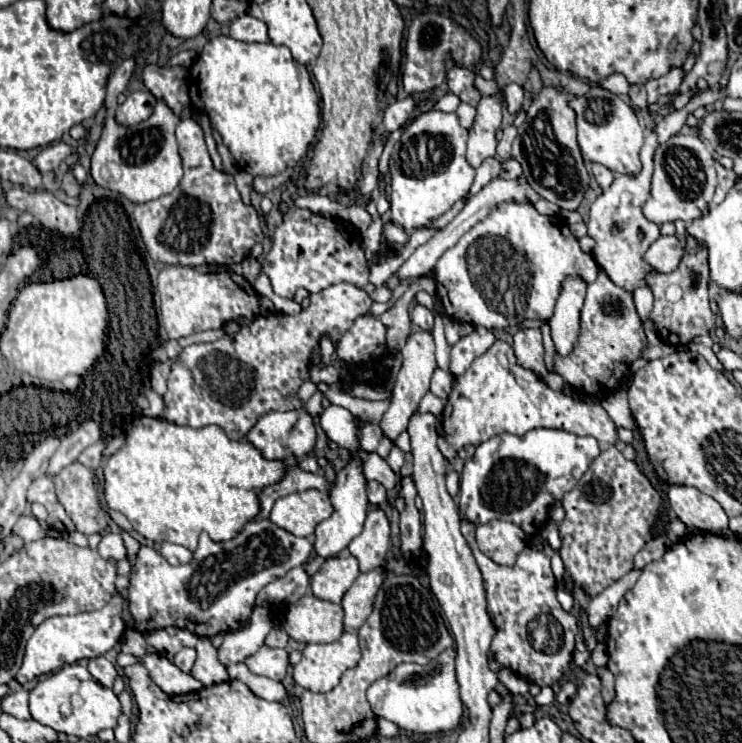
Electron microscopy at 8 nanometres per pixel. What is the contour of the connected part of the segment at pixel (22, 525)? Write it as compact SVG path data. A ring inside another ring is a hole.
M20 517L16 523L16 535L20 535L26 543L30 543L46 537L46 529L42 529L34 517Z

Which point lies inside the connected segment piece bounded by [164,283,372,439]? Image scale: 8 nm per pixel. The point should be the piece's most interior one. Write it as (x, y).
(230, 383)

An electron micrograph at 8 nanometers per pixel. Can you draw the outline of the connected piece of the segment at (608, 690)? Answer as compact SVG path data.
M604 669L600 673L600 679L602 679L602 697L606 703L610 703L614 699L614 677L608 669Z

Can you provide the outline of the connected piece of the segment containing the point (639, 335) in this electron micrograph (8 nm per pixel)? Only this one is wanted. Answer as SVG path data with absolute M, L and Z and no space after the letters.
M600 271L596 281L588 283L588 295L580 317L580 337L568 355L554 353L554 371L560 373L578 393L596 395L614 391L620 383L620 373L616 373L614 363L622 361L630 365L646 345L642 319L636 313L632 293L614 285L610 277Z

